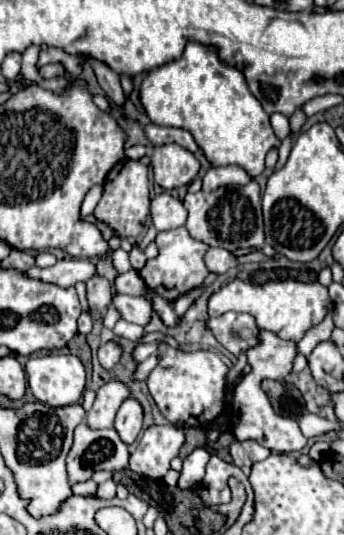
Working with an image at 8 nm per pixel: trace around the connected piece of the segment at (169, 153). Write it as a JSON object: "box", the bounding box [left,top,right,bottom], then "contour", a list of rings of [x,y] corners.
{"box":[149,144,199,190],"contour":[[[177,144],[149,146],[149,158],[155,182],[165,190],[187,186],[199,174],[199,160]]]}

